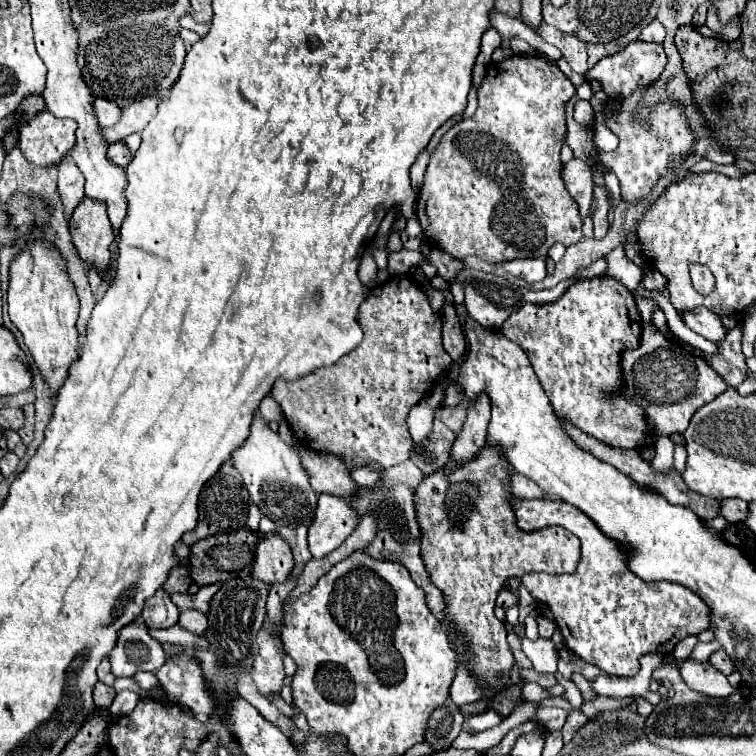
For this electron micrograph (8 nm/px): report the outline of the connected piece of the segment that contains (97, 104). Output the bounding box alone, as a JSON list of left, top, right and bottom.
[94,98,120,128]

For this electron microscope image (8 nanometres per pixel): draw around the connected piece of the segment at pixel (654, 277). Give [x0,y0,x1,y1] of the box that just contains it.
[642,268,664,290]

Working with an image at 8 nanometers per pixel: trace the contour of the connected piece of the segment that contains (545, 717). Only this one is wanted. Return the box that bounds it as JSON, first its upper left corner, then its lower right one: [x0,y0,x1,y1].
[532,708,566,730]

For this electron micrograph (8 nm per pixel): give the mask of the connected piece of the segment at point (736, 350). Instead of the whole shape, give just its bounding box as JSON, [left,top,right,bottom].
[710,328,748,388]

